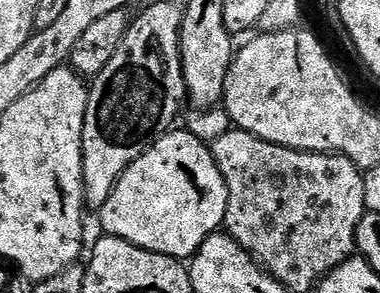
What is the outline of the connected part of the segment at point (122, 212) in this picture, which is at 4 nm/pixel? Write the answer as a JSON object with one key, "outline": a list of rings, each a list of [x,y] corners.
{"outline":[[[173,129],[169,131],[167,135],[161,135],[151,147],[146,149],[146,153],[142,153],[142,157],[138,157],[126,170],[124,170],[122,177],[114,185],[114,189],[110,193],[106,205],[99,208],[98,215],[100,215],[101,225],[104,226],[104,229],[102,229],[104,235],[117,235],[119,239],[130,241],[134,245],[138,245],[147,251],[162,253],[163,255],[170,256],[172,259],[188,261],[195,255],[198,248],[202,245],[202,241],[206,241],[206,237],[217,234],[217,232],[223,228],[224,218],[226,217],[227,200],[228,190],[226,189],[226,181],[222,177],[222,173],[214,161],[209,144],[204,143],[198,137],[192,135],[188,130]]]}

